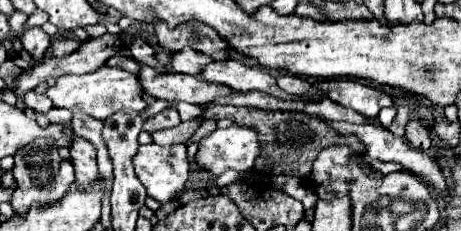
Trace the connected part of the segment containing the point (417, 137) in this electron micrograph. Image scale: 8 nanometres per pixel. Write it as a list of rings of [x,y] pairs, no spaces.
[[[409,120],[405,126],[405,138],[409,140],[409,144],[413,144],[413,148],[421,148],[421,150],[429,150],[431,146],[431,138],[429,138],[429,128],[425,128],[419,120]]]

